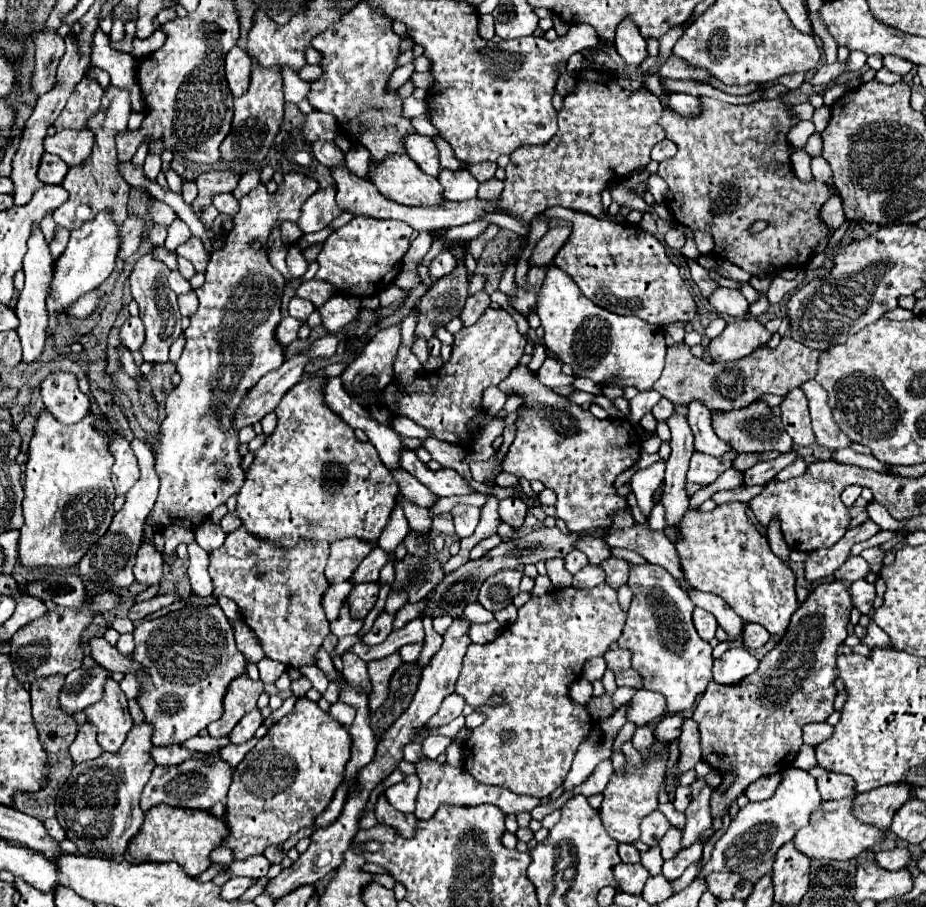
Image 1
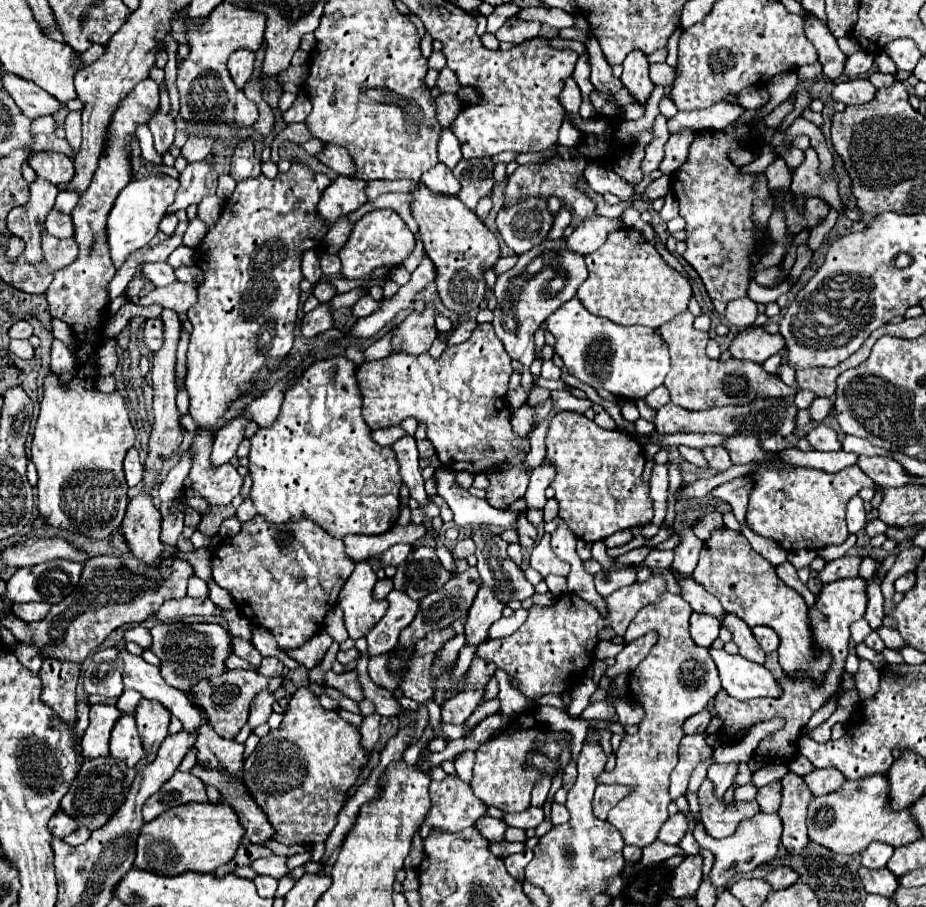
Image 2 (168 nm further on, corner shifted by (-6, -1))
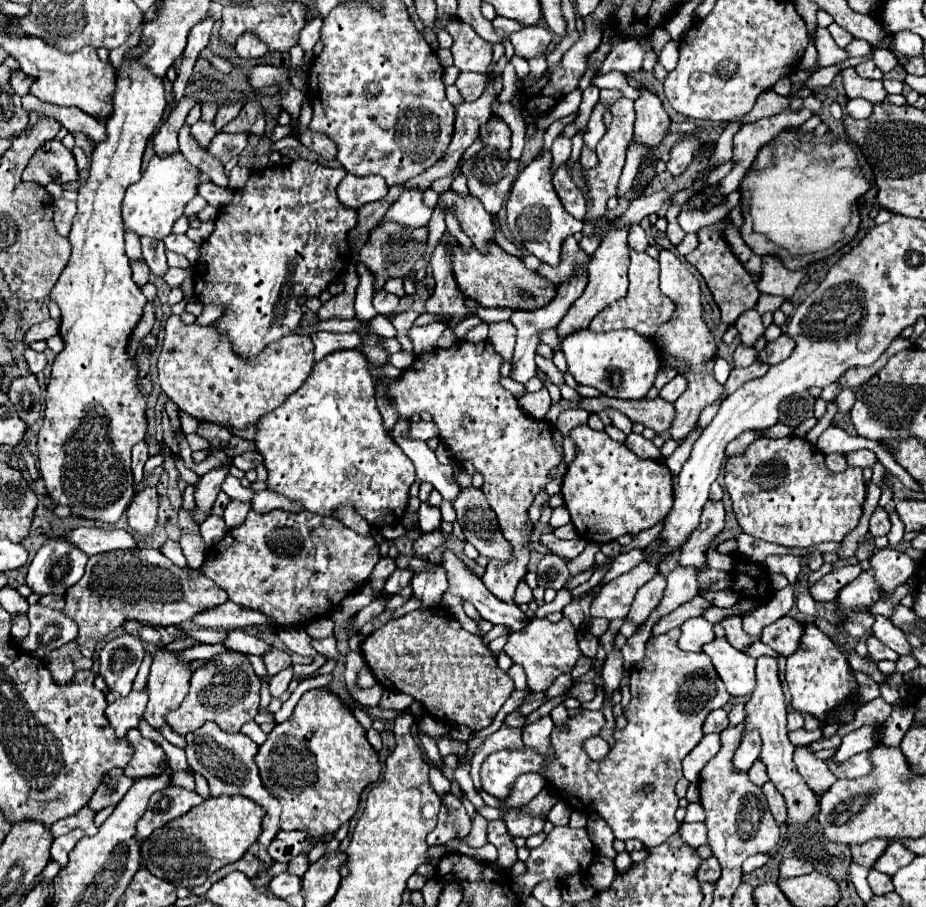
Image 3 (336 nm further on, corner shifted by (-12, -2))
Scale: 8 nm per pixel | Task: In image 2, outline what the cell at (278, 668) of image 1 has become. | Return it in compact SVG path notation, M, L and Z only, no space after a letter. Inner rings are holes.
M264 657L262 659L262 665L260 665L260 673L262 675L278 677L278 675L282 675L282 669L284 669L284 665L276 657Z

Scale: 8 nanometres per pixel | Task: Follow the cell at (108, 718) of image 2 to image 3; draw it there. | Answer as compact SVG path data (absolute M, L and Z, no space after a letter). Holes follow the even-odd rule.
M132 690L128 696L116 696L116 692L110 692L106 700L106 716L112 728L116 730L118 738L126 736L130 728L138 728L140 720L144 718L144 708L148 702L146 690Z

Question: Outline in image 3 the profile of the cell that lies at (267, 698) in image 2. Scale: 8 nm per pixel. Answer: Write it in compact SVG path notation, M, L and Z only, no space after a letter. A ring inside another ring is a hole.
M284 668L276 676L272 676L272 680L270 680L270 694L274 698L280 698L282 692L288 688L288 684L290 684L292 678L294 678L294 670L292 668Z

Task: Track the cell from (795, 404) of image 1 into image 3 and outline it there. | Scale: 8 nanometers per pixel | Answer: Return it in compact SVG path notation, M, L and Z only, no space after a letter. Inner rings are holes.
M844 388L844 390L838 394L838 398L836 398L838 410L840 410L840 412L848 412L848 410L852 408L852 404L854 404L854 398L856 398L856 390Z

